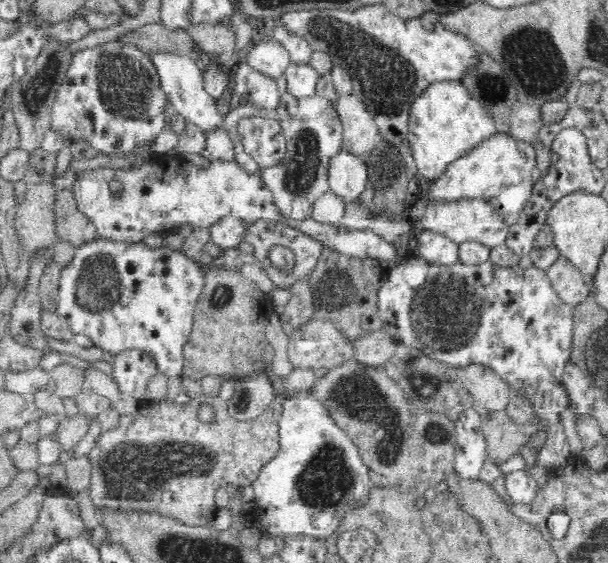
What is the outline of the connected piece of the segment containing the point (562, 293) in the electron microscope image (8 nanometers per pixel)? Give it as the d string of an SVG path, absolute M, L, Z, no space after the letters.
M559 256L557 262L546 270L547 278L557 297L571 308L575 308L591 294L591 283L566 258Z

